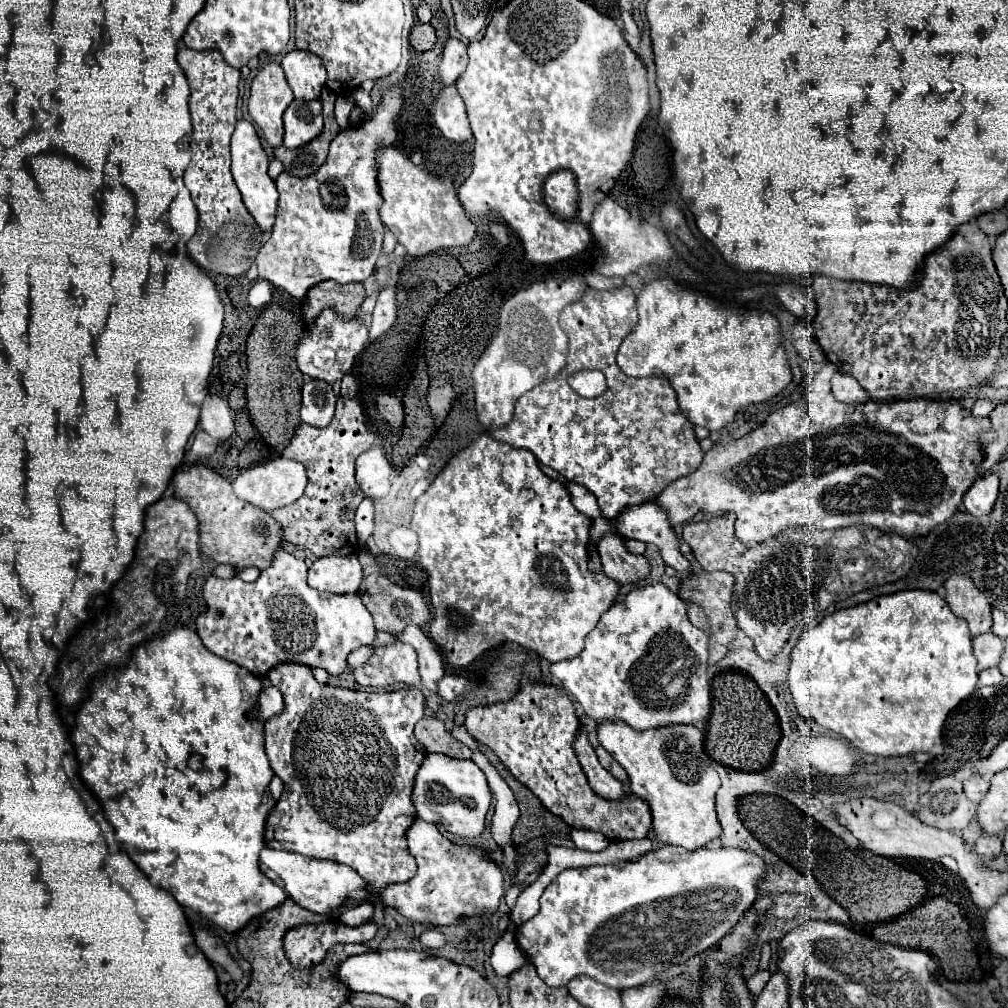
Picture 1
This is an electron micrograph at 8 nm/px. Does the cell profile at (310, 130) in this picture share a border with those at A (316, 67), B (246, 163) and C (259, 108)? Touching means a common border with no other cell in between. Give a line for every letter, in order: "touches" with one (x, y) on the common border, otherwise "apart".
A: touches (307, 100)
B: apart
C: touches (283, 120)

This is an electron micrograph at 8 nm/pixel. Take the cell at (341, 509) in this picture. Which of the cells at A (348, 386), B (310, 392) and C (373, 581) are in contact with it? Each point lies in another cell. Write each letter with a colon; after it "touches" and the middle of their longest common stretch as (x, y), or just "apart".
A: touches (346, 397)
B: touches (328, 423)
C: apart

